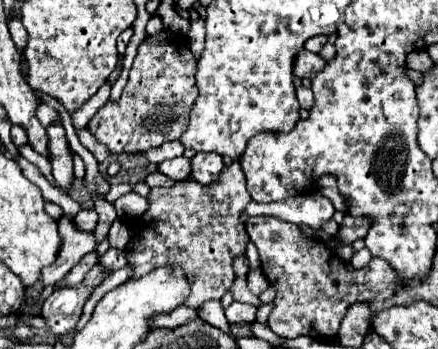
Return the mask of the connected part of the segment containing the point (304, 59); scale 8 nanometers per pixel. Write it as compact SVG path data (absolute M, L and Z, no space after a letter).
M300 50L294 60L294 74L298 78L308 78L314 72L318 72L320 68L324 68L324 64L326 64L326 60L322 60L318 54L312 54L308 50Z

